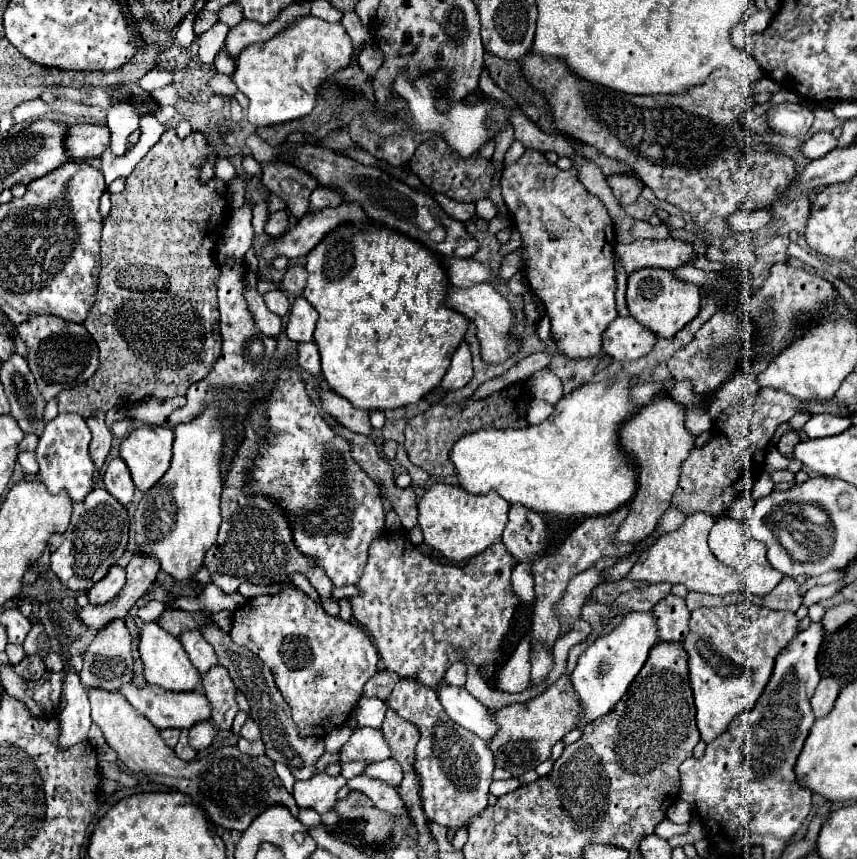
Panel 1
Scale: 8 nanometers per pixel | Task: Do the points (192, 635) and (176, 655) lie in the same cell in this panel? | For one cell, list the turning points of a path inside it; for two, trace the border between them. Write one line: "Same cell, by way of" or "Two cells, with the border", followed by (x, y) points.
Two cells, with the border (179, 637), (192, 664), (200, 671), (201, 675)

